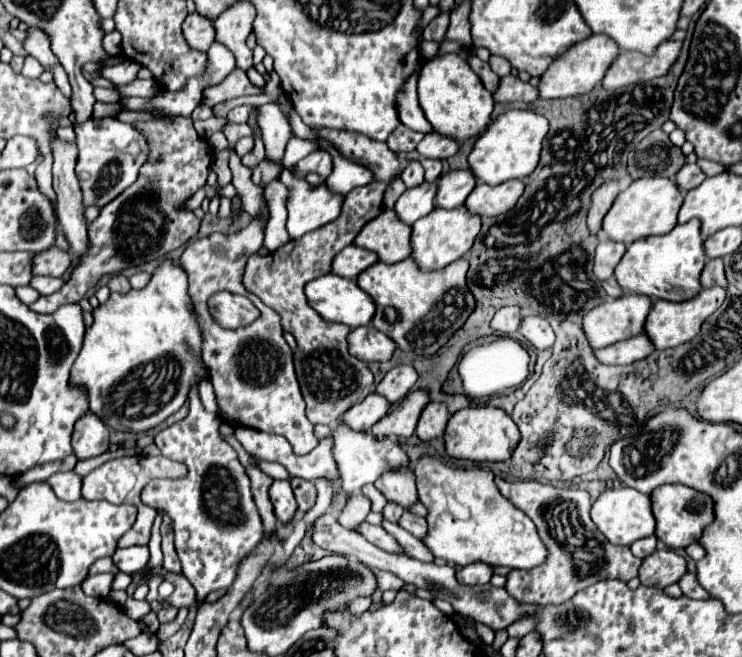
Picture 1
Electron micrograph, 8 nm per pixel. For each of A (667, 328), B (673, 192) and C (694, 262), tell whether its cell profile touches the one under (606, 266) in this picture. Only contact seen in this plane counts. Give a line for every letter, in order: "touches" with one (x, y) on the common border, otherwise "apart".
A: apart
B: touches (616, 241)
C: touches (620, 260)

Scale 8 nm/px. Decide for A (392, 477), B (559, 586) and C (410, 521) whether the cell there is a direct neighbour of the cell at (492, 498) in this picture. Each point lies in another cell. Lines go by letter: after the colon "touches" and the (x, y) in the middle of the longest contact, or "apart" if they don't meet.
A: touches (415, 482)
B: touches (532, 523)
C: touches (426, 528)

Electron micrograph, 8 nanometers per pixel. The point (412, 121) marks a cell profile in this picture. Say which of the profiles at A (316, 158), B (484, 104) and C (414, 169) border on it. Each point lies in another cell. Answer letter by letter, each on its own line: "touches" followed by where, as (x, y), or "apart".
A: apart
B: touches (420, 106)
C: apart

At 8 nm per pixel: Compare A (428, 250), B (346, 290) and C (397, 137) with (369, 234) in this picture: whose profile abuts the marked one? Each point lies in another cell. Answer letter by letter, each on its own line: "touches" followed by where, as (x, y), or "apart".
A: touches (410, 241)
B: apart
C: apart

